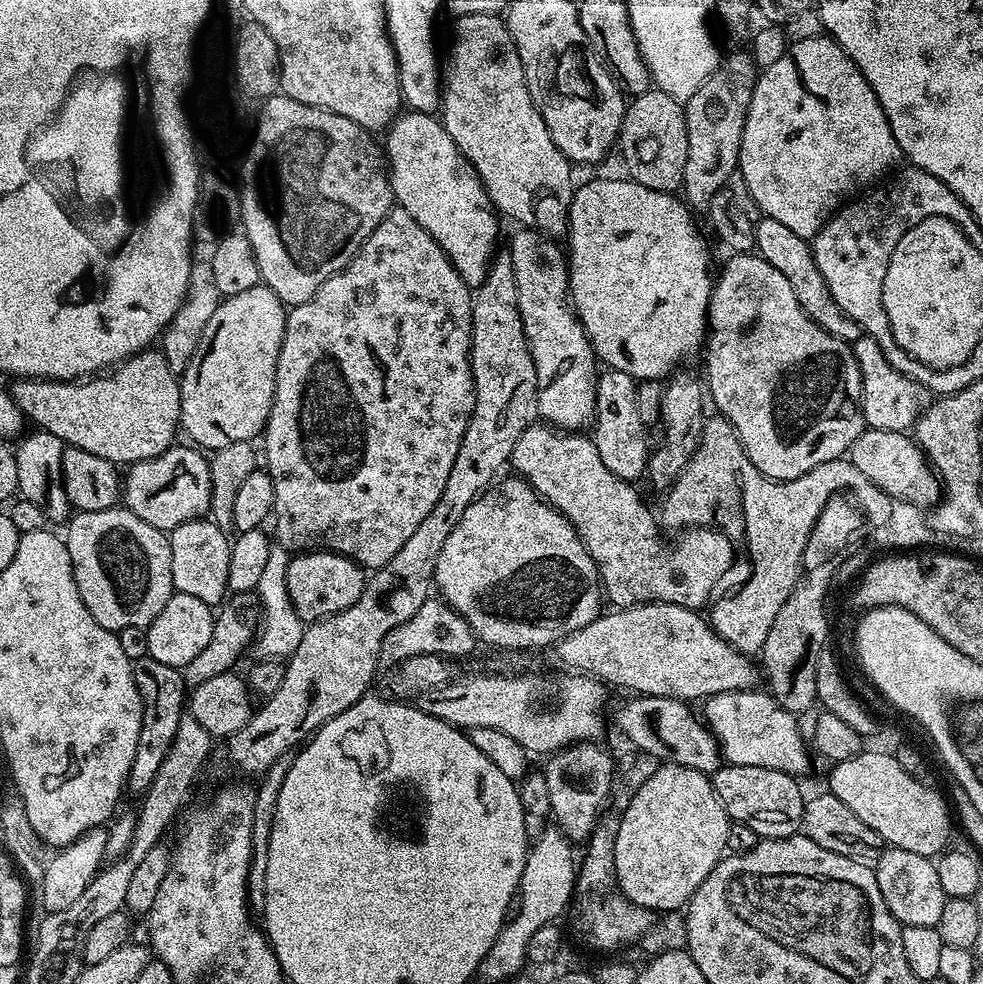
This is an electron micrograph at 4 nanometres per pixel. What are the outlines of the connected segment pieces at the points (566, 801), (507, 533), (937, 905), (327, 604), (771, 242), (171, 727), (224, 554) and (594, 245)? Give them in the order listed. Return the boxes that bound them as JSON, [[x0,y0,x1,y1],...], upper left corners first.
[[542,742,614,841],[434,474,601,648],[874,847,948,927],[287,550,367,623],[755,216,862,342],[127,655,186,794],[168,518,232,606],[566,179,714,382]]

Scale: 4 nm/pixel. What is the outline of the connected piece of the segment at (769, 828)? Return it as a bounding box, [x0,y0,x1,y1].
[710,763,805,840]

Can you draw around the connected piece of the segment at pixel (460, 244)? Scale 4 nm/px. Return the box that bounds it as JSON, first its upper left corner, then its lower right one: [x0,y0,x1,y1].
[386,111,501,286]

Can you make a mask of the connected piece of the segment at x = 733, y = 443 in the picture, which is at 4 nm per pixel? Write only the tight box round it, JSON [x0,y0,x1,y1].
[676,414,894,654]

